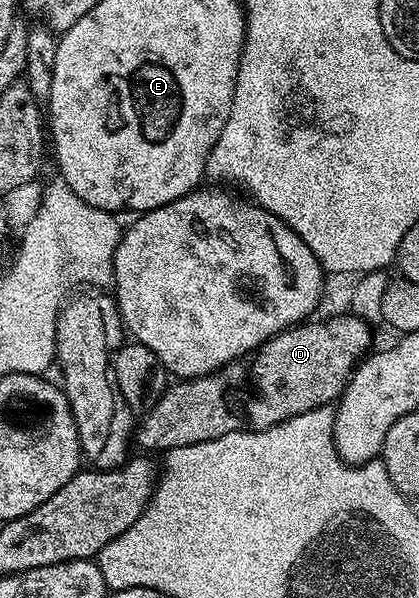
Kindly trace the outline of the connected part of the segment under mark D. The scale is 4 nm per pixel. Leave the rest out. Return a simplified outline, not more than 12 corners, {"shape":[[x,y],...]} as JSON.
{"shape":[[348,313],[178,380],[138,420],[147,451],[264,431],[328,406],[372,350]]}

